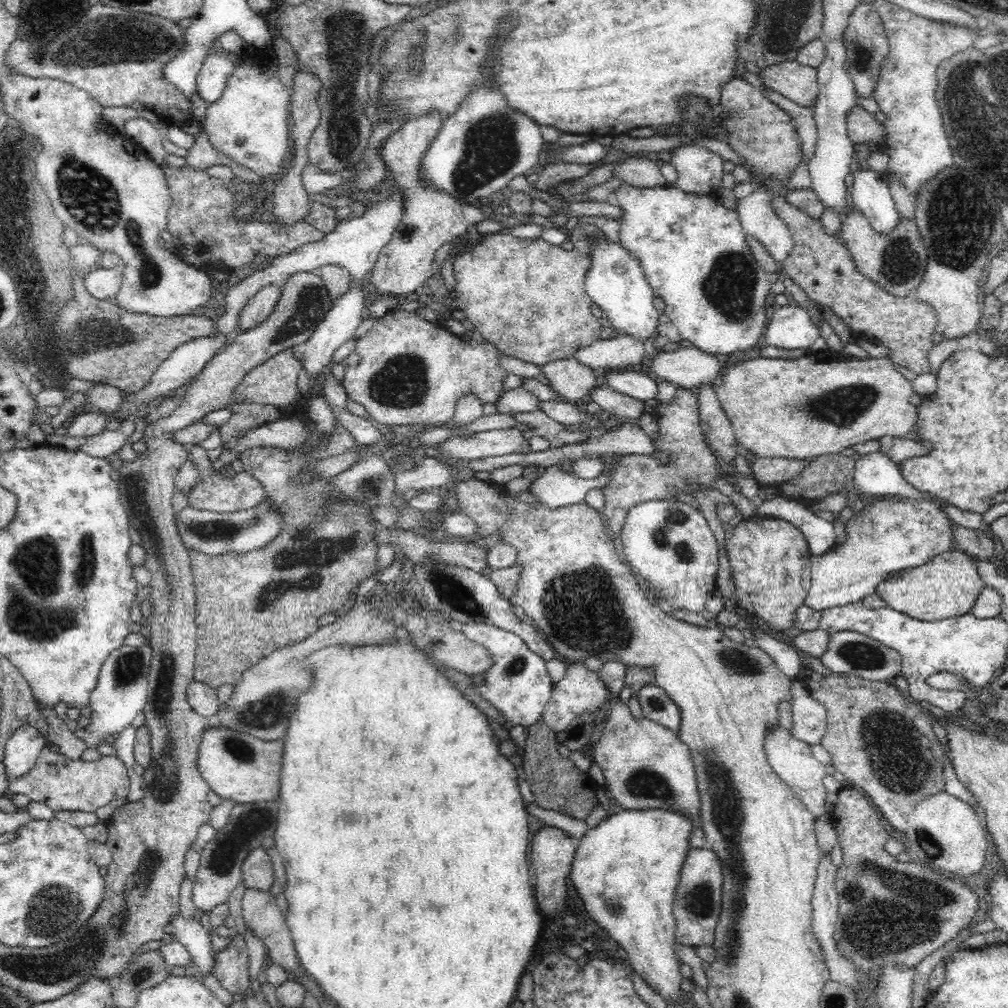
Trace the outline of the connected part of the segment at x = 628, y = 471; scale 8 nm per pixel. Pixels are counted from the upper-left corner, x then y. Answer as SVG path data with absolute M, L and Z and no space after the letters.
M677 387L674 399L668 404L658 404L651 416L658 423L658 437L652 439L654 449L662 451L669 462L662 465L651 454L626 455L612 462L610 483L602 488L602 517L611 534L621 532L630 508L635 504L649 500L677 500L680 494L691 494L695 497L696 491L717 489L715 480L728 477L721 469L699 426L699 409L694 391Z

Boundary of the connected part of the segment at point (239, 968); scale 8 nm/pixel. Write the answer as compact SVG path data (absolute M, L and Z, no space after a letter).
M235 930L231 932L230 940L228 947L216 954L212 973L228 992L245 994L250 990L247 945L243 935Z

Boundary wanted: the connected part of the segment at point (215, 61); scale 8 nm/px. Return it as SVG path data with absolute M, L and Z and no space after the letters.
M210 52L204 60L197 77L197 90L200 96L212 104L216 102L226 88L228 78L232 76L235 65L225 52Z

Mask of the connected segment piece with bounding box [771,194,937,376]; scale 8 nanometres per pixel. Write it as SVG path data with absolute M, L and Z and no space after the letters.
M783 194L775 196L771 203L793 236L792 250L780 263L780 271L800 285L813 302L830 307L854 334L872 337L872 342L885 346L891 361L917 376L930 371L928 354L935 345L932 335L937 333L934 307L918 300L916 290L905 298L884 291L855 267L838 233L827 233L820 219L798 211Z

